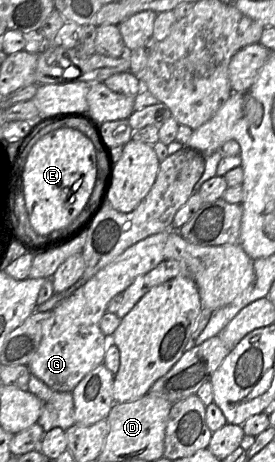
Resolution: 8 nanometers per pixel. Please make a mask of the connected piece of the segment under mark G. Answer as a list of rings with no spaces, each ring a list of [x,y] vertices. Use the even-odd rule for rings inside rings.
[[[165,230],[130,246],[52,310],[52,316],[43,322],[43,336],[40,345],[27,365],[34,377],[54,391],[71,393],[88,373],[103,364],[110,339],[100,329],[100,321],[107,312],[109,301],[115,295],[123,293],[138,276],[146,274],[165,260],[164,247],[169,234],[170,230]]]

